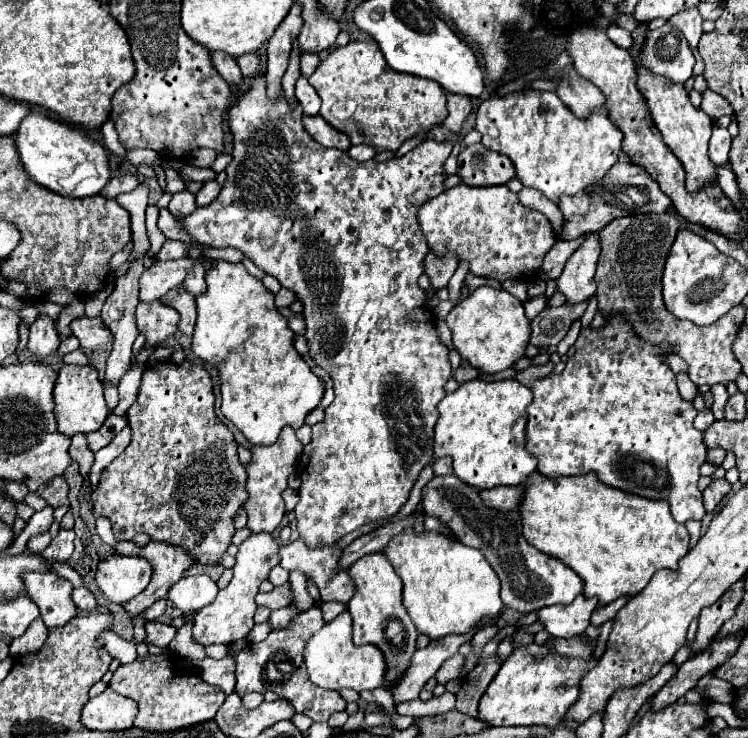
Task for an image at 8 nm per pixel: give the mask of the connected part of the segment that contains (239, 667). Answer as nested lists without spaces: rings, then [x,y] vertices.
[[[318,606],[298,614],[286,628],[278,628],[272,630],[270,636],[258,644],[246,644],[236,656],[236,694],[244,696],[248,692],[276,692],[280,698],[288,700],[296,712],[310,716],[314,722],[324,722],[330,718],[330,714],[334,712],[342,712],[346,708],[346,702],[342,700],[342,696],[338,692],[330,692],[324,688],[314,686],[308,676],[306,676],[306,668],[304,668],[304,646],[308,642],[308,638],[312,638],[314,632],[318,632],[324,626],[324,618],[322,618],[322,610]]]

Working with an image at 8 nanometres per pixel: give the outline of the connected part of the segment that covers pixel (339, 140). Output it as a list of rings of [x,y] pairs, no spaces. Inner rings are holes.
[[[304,116],[304,128],[306,132],[322,146],[326,148],[338,148],[338,150],[348,150],[352,144],[344,132],[338,132],[332,128],[322,116]]]

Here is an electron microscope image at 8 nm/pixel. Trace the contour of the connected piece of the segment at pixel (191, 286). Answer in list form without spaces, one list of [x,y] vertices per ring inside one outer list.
[[[196,264],[196,268],[192,270],[192,276],[188,276],[188,280],[184,280],[186,290],[188,290],[194,298],[196,298],[198,294],[202,294],[204,288],[206,288],[206,284],[204,284],[204,272],[206,272],[204,264]]]

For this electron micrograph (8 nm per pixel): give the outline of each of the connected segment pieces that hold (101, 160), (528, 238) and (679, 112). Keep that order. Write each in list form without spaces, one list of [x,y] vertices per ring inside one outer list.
[[[30,114],[18,128],[18,132],[12,136],[16,140],[22,164],[26,168],[26,172],[32,176],[34,182],[38,182],[40,186],[56,192],[56,194],[64,194],[64,188],[58,184],[60,178],[66,178],[72,174],[72,170],[82,164],[82,162],[94,162],[96,164],[96,178],[92,180],[92,196],[100,194],[100,190],[108,184],[108,180],[112,178],[110,174],[110,164],[108,164],[108,152],[100,142],[94,142],[92,138],[88,138],[80,128],[72,128],[70,124],[64,124],[60,120],[52,120],[44,114]]]
[[[458,184],[428,200],[418,220],[432,252],[454,252],[460,260],[470,260],[470,272],[476,276],[490,276],[498,282],[510,278],[536,278],[538,268],[556,242],[550,220],[518,202],[518,196],[506,186],[472,188]]]
[[[642,24],[632,32],[632,48],[630,52],[636,58],[636,68],[638,68],[638,90],[646,100],[648,112],[654,120],[654,126],[660,130],[664,144],[678,156],[678,160],[682,162],[684,170],[686,170],[686,190],[688,192],[696,192],[700,190],[704,184],[714,184],[716,180],[716,170],[714,164],[708,158],[708,140],[710,140],[710,132],[712,132],[712,118],[708,114],[704,114],[700,108],[694,108],[690,102],[690,92],[684,88],[684,84],[672,84],[670,80],[664,80],[664,76],[652,76],[652,72],[648,72],[640,62],[638,62],[638,54],[640,48],[644,46],[648,34],[648,26]]]

